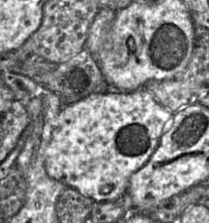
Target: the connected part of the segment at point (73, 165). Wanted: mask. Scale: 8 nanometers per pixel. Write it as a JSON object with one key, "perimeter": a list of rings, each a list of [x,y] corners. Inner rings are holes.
{"perimeter":[[[145,87],[128,92],[91,94],[65,105],[58,114],[52,139],[45,151],[46,173],[94,202],[115,201],[126,194],[132,175],[148,162],[160,138],[169,129],[172,118],[173,113],[158,103]]]}

